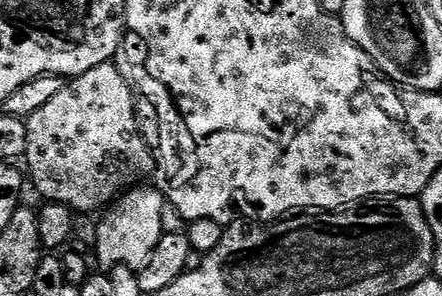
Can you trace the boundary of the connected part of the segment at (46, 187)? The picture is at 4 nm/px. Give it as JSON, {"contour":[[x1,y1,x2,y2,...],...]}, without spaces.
{"contour":[[114,61,102,62,97,68,89,68,89,72,64,81,61,92,25,120,29,132,25,170,30,185,31,182,35,185,43,200,68,206,83,216,90,215,90,210,102,211,110,207,124,192,138,187,144,181,142,178,153,170,152,147,148,139,147,142,143,139,135,119,137,95,124,71,115,65]]}

